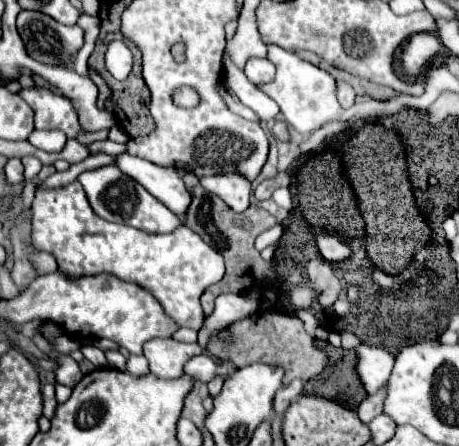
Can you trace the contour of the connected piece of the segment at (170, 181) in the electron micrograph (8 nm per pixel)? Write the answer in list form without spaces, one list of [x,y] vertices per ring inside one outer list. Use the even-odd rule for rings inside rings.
[[[130,154],[116,156],[118,168],[140,182],[152,196],[156,196],[164,206],[168,206],[176,216],[186,214],[190,206],[190,192],[182,182],[182,174],[168,166],[158,166],[144,158]]]

